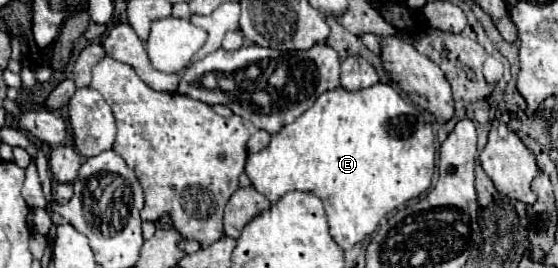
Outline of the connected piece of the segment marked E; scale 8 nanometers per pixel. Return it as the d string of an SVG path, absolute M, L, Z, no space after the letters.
M377 83L361 91L345 91L339 87L325 91L311 109L285 125L279 133L271 135L267 149L249 155L245 173L271 205L289 191L307 191L323 199L329 233L343 251L349 251L377 229L385 213L403 207L409 199L429 190L435 171L433 139L433 131L425 123L421 111L409 105L391 85Z

